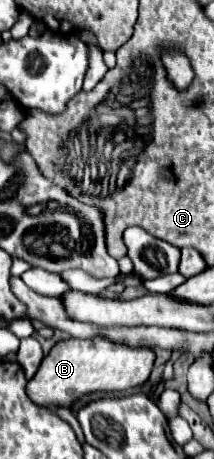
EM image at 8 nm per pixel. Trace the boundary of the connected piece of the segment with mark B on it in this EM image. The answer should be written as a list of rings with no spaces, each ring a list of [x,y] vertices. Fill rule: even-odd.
[[[106,337],[90,339],[66,339],[58,341],[50,353],[42,359],[42,365],[32,381],[28,381],[28,395],[38,405],[56,407],[72,405],[86,393],[94,391],[126,391],[140,383],[146,383],[154,365],[156,353],[152,347],[128,347],[114,343]]]

